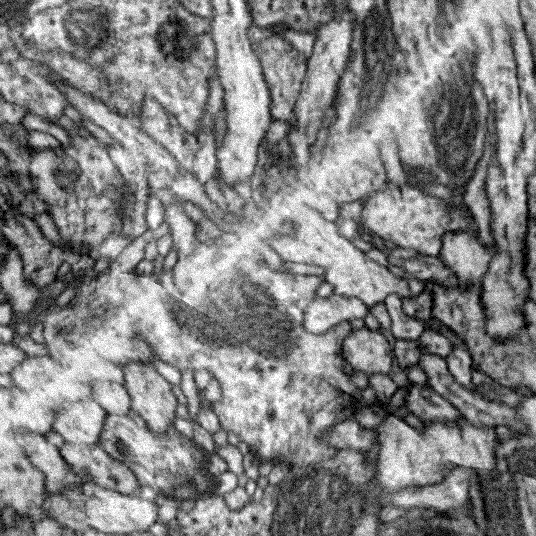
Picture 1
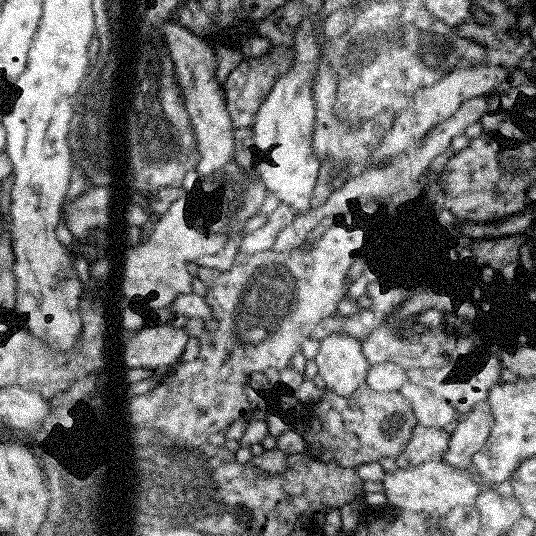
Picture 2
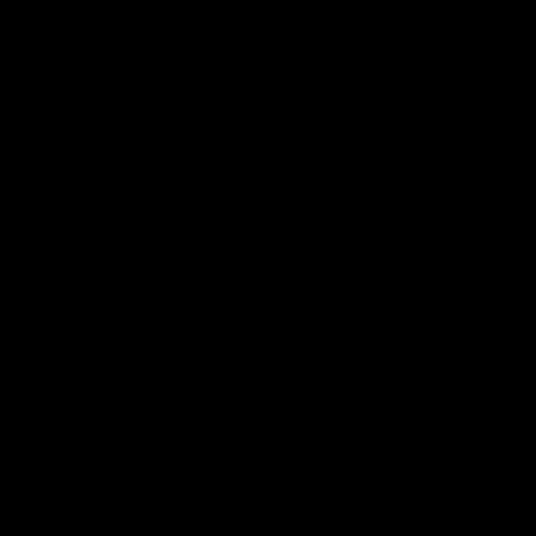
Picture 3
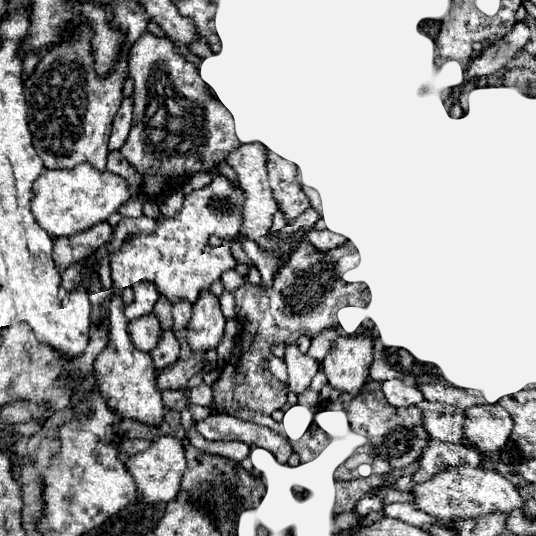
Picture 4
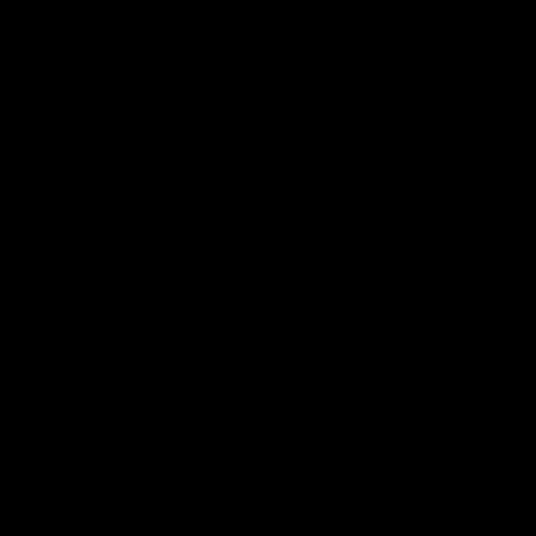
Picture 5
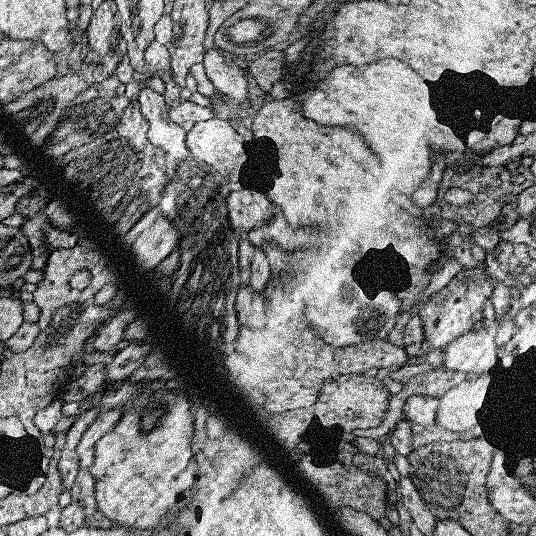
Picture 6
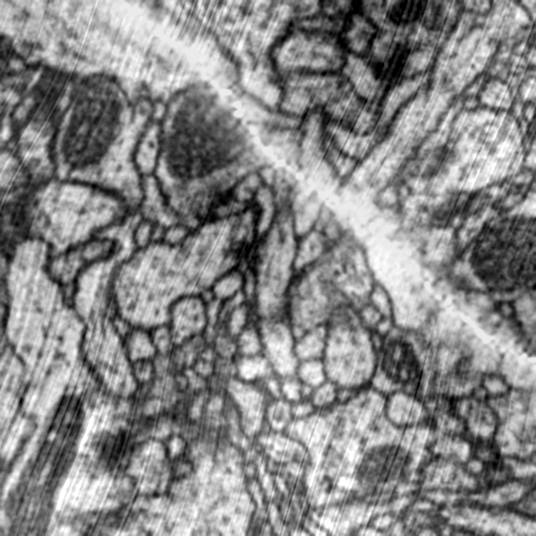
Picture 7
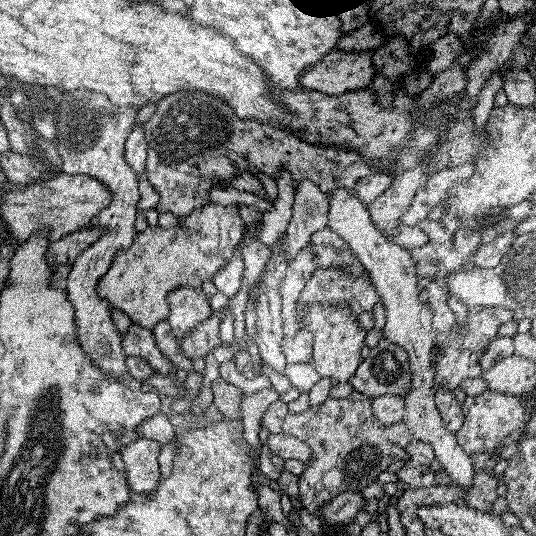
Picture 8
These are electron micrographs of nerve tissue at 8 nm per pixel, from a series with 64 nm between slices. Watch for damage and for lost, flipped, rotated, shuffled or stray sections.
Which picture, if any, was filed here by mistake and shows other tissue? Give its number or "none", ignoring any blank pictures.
6

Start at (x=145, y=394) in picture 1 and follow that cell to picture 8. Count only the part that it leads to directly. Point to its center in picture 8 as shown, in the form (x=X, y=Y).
(x=337, y=347)

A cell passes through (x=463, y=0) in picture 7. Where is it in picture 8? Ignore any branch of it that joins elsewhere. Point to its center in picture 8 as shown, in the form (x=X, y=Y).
(x=511, y=3)

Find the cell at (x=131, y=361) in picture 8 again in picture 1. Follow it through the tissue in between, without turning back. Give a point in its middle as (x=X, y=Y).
(x=406, y=353)

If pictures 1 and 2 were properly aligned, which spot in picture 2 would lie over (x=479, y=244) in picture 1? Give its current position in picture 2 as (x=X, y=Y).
(x=70, y=229)

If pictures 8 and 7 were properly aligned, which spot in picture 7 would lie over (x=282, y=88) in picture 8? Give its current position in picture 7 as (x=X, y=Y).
(x=260, y=71)

